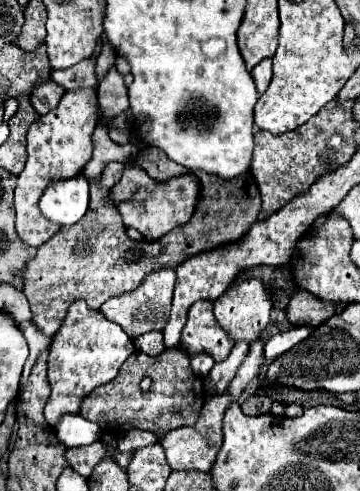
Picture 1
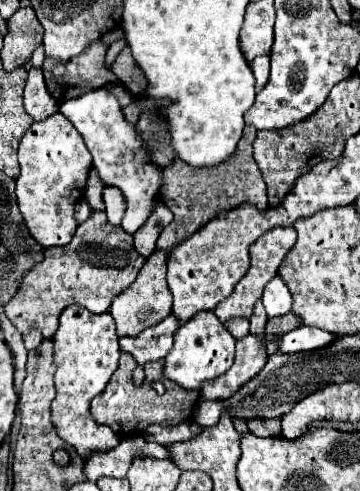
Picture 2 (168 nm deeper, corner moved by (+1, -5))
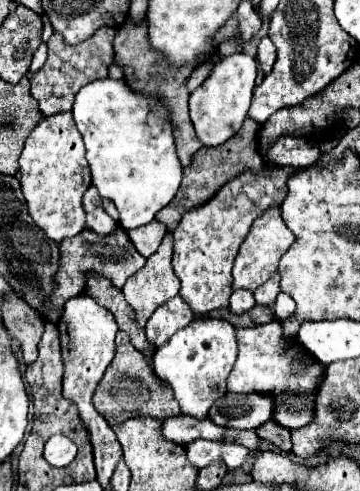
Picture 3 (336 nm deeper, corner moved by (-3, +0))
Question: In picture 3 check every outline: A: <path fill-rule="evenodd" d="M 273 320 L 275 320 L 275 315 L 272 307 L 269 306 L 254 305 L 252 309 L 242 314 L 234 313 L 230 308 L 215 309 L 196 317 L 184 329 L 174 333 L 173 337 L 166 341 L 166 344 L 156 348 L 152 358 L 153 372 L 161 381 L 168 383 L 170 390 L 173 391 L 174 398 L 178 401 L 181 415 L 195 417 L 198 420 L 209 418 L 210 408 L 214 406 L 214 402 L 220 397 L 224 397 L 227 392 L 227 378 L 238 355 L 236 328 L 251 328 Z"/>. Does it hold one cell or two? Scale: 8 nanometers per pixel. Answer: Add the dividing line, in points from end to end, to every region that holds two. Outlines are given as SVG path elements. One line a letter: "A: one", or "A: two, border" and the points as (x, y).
A: two, border (200, 317), (220, 317), (227, 320), (235, 328)

